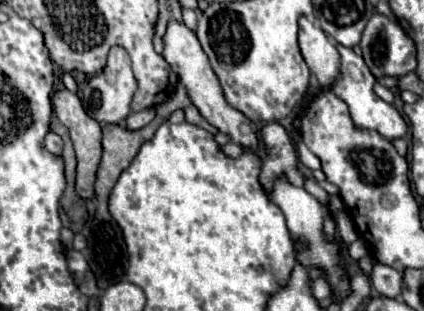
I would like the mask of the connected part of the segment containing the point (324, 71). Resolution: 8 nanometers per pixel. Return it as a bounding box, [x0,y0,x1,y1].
[298,16,340,88]

